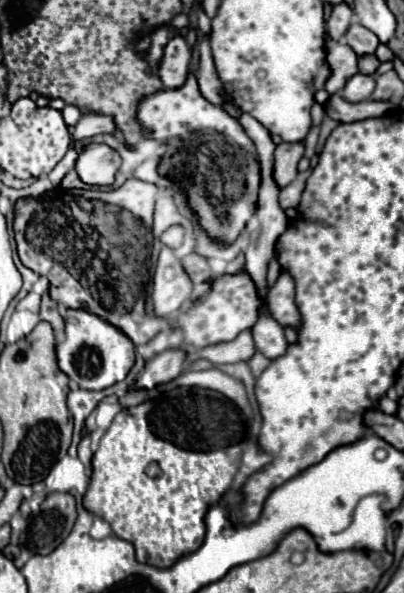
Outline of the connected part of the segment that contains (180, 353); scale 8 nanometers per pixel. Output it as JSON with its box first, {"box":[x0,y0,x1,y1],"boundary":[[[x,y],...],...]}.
{"box":[134,349,184,389],"boundary":[[[168,349],[158,353],[138,375],[134,389],[154,389],[160,383],[176,379],[184,369],[184,349]]]}

